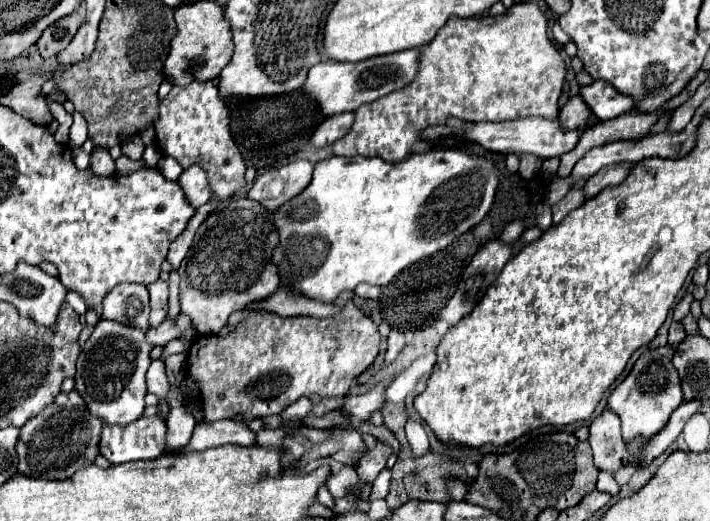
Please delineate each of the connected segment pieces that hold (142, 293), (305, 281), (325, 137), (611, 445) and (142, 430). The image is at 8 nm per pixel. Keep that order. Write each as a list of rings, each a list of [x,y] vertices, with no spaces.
[[[119,284],[103,300],[103,318],[133,328],[149,328],[149,292],[141,284]]]
[[[429,148],[427,152],[413,154],[409,160],[403,160],[403,162],[397,162],[397,164],[389,164],[385,160],[365,158],[365,156],[353,156],[353,158],[331,156],[327,160],[321,160],[321,162],[315,164],[311,184],[301,194],[297,194],[295,198],[287,200],[283,206],[273,210],[273,224],[279,232],[279,244],[273,250],[273,264],[277,266],[277,274],[279,274],[279,280],[281,280],[279,286],[287,288],[287,290],[293,290],[293,292],[299,292],[305,298],[325,302],[325,304],[333,302],[341,292],[355,290],[359,284],[387,286],[403,268],[419,262],[425,256],[433,256],[435,252],[449,246],[457,236],[461,236],[469,228],[477,226],[483,220],[483,216],[489,212],[489,208],[493,204],[493,198],[495,198],[495,190],[497,190],[497,168],[495,168],[493,160],[483,158],[483,156],[473,156],[469,152],[455,150],[455,148]]]
[[[343,112],[333,118],[329,116],[315,128],[311,142],[315,144],[315,148],[331,146],[335,140],[339,140],[341,136],[345,136],[349,132],[351,124],[353,124],[353,112]]]
[[[603,410],[589,426],[589,438],[593,450],[593,462],[599,470],[615,474],[619,468],[629,464],[629,452],[621,440],[619,416],[611,410]]]
[[[157,416],[139,418],[125,428],[103,428],[99,454],[111,464],[153,460],[165,452],[165,422]]]

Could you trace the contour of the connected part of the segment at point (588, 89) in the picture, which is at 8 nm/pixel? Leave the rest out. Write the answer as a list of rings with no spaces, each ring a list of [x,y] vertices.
[[[595,80],[587,86],[581,86],[579,96],[585,100],[585,104],[599,120],[617,118],[629,112],[629,108],[633,108],[633,102],[627,96],[621,96],[609,84],[605,84],[605,80]]]

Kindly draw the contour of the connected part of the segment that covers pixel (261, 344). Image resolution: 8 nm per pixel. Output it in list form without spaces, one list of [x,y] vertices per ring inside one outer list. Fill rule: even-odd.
[[[353,304],[343,308],[337,316],[317,320],[317,318],[283,318],[273,312],[253,312],[235,332],[227,338],[217,336],[197,336],[187,354],[187,376],[199,388],[199,398],[203,406],[203,420],[215,422],[221,418],[243,416],[249,424],[255,418],[267,418],[281,414],[289,404],[301,396],[321,396],[337,398],[349,392],[353,380],[357,380],[377,358],[379,352],[379,332],[377,326]]]

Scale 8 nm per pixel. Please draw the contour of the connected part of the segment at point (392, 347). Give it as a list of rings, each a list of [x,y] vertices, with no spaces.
[[[392,328],[387,338],[387,351],[385,355],[385,364],[388,365],[395,360],[400,351],[406,344],[405,334],[401,330]]]

